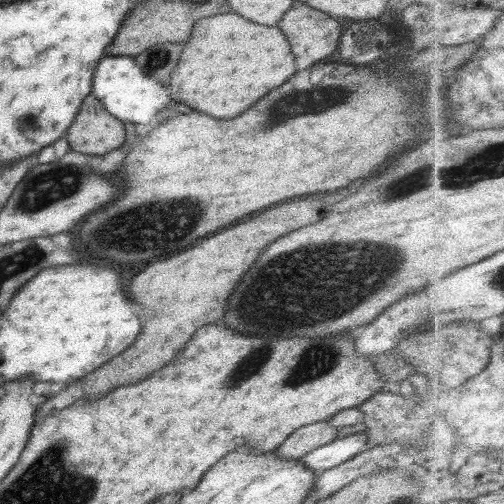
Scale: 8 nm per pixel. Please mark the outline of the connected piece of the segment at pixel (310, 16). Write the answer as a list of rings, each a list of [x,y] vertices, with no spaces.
[[[305,4],[289,8],[277,26],[287,36],[293,56],[307,58],[309,62],[323,61],[323,58],[329,56],[337,48],[341,34],[337,20]]]

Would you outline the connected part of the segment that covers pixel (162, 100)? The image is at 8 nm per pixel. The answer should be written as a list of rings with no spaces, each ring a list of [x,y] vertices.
[[[103,55],[95,67],[91,80],[91,94],[111,116],[131,124],[153,124],[157,112],[167,106],[169,92],[157,80],[143,74],[134,57]]]

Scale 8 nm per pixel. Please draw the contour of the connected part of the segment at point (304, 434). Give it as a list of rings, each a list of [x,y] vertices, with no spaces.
[[[329,419],[305,424],[291,432],[274,452],[283,460],[297,460],[313,448],[331,442],[336,438],[336,431]]]

